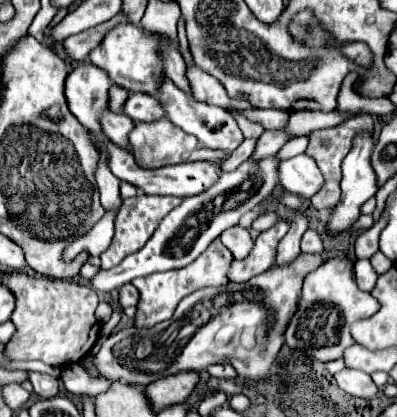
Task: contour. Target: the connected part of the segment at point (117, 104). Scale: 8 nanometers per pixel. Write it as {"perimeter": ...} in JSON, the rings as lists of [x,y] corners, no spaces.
{"perimeter":[[[113,86],[113,90],[111,90],[111,106],[109,108],[113,112],[121,114],[123,112],[123,104],[127,102],[127,98],[129,98],[129,92],[127,90],[123,90],[119,86]]]}

